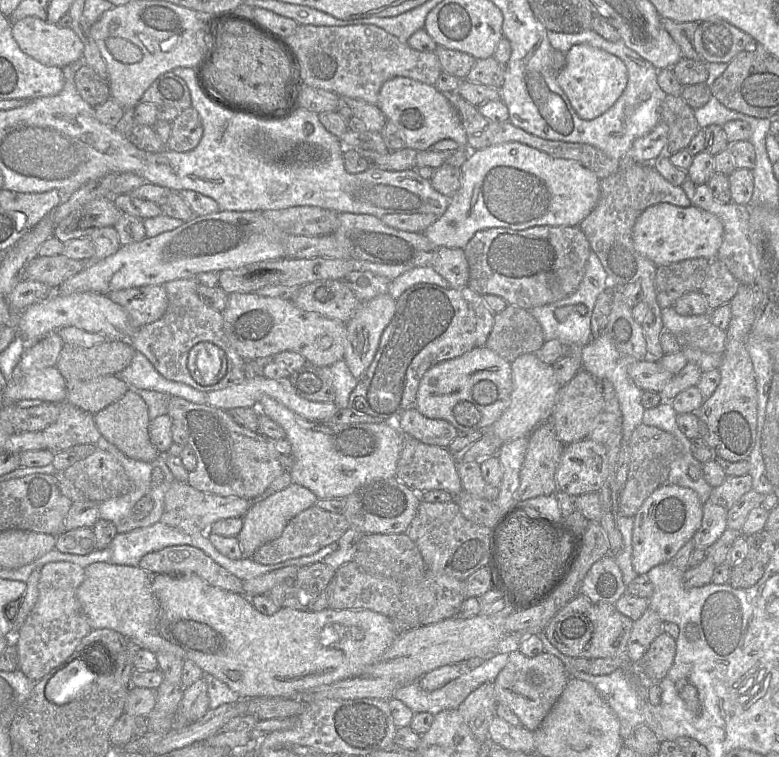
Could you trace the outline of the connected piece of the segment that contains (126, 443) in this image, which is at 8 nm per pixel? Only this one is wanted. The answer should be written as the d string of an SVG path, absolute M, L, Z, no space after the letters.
M130 389L122 398L93 414L93 417L100 434L128 457L144 462L159 457L160 452L150 440L147 404L135 389Z

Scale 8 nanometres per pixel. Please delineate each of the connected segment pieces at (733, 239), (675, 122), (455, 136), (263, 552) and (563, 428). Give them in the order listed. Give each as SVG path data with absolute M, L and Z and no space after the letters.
M707 183L696 186L692 205L716 215L722 222L724 228L723 241L718 250L716 259L723 262L732 275L747 286L755 284L755 267L751 258L749 241L749 207L748 205L733 202L720 203L716 201Z
M666 95L660 106L661 120L668 125L664 154L686 149L700 130L694 109L680 95Z
M394 77L382 85L377 105L387 121L393 122L401 130L406 147L423 151L440 140L451 139L459 148L445 163L460 168L468 158L467 136L461 119L444 93L435 85L427 85L407 77Z
M313 505L293 517L284 528L281 536L259 547L251 559L263 565L270 565L308 556L337 542L348 528L349 523L342 513L330 512Z
M581 369L570 382L559 388L551 423L558 439L567 445L587 438L594 419L602 411L604 411L604 401L597 389L595 378L586 370Z

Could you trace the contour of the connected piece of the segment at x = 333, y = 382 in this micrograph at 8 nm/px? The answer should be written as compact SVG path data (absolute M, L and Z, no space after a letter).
M344 359L332 365L319 368L320 373L335 391L335 401L339 409L348 408L349 397L358 383Z

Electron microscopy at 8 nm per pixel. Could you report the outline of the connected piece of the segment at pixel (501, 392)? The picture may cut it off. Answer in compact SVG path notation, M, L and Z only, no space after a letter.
M485 345L429 368L420 380L415 407L428 418L450 422L458 432L485 431L508 407L512 390L511 363Z

